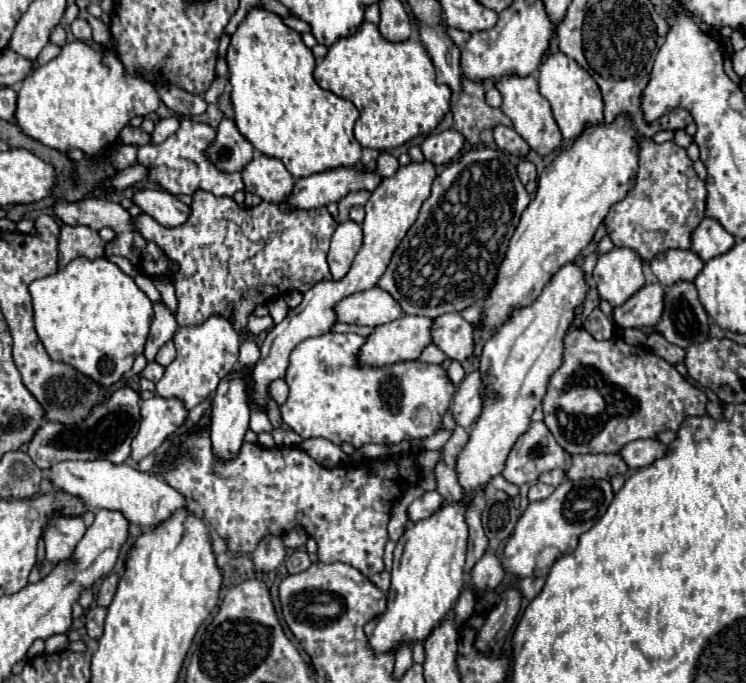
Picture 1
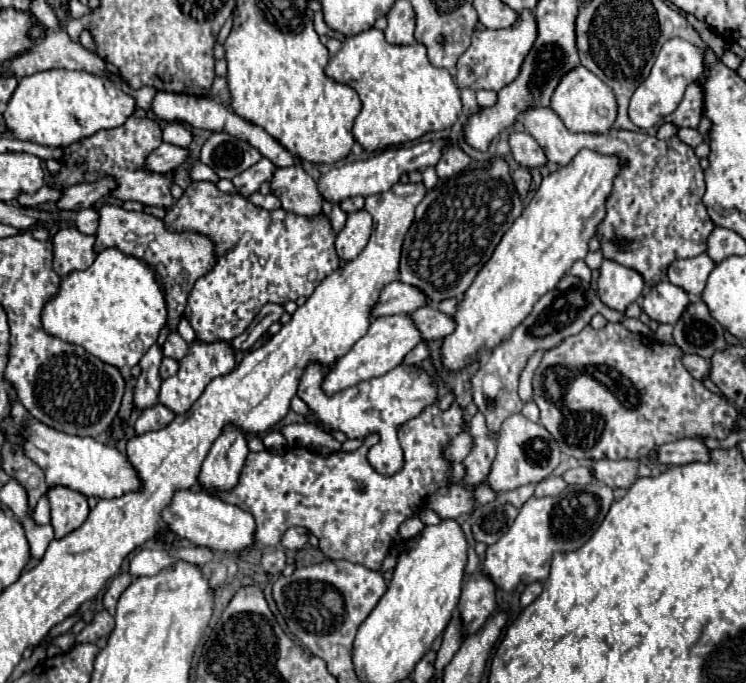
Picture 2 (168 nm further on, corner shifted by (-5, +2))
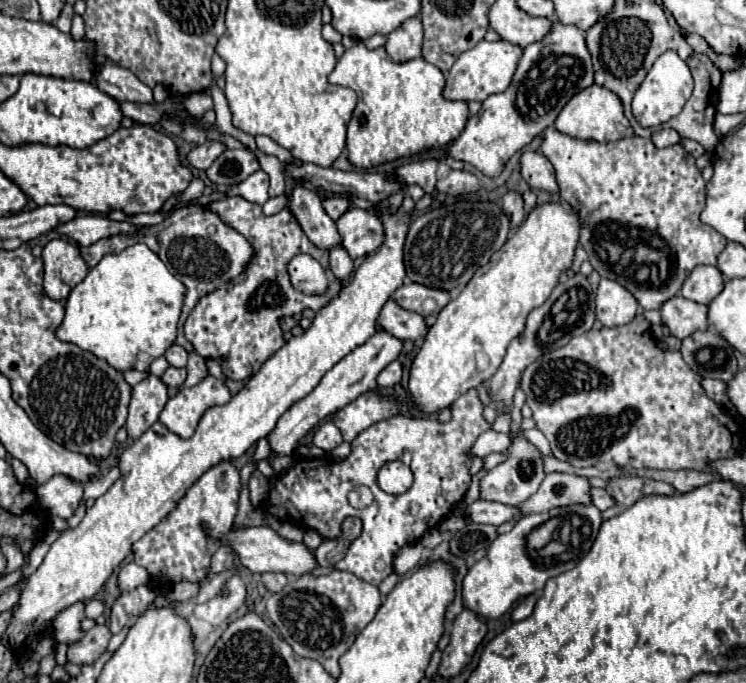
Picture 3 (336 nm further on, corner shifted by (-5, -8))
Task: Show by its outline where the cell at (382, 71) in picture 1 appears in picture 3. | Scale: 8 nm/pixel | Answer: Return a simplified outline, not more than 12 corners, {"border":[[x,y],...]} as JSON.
{"border":[[361,41],[329,83],[359,95],[347,127],[363,169],[463,131],[467,103],[421,57]]}

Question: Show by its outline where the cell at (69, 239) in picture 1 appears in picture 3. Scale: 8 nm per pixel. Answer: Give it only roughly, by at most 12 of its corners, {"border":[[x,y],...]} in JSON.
{"border":[[53,239],[43,249],[43,289],[67,299],[89,273],[79,245]]}

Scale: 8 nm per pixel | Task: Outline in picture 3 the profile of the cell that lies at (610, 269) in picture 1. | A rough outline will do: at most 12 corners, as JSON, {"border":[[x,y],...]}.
{"border":[[601,279],[595,303],[605,327],[631,323],[637,299],[617,281]]}

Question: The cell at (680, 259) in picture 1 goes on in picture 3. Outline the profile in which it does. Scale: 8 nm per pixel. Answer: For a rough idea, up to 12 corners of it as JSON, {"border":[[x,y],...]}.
{"border":[[713,265],[695,267],[681,295],[707,305],[723,289]]}

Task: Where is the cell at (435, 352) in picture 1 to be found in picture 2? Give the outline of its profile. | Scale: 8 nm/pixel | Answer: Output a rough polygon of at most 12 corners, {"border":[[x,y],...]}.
{"border":[[421,341],[403,357],[403,365],[417,365],[429,355]]}

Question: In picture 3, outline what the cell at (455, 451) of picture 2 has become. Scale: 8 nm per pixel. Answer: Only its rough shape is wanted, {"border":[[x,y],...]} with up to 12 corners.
{"border":[[489,429],[473,443],[469,455],[505,453],[507,433]]}

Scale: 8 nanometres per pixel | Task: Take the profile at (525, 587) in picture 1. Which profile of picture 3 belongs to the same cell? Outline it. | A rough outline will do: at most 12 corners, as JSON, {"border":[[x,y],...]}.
{"border":[[537,595],[525,597],[511,613],[513,621],[521,621],[533,613]]}

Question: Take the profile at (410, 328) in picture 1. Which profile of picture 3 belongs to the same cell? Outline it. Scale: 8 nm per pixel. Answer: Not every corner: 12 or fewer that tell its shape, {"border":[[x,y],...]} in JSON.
{"border":[[377,331],[325,373],[269,435],[273,453],[297,441],[361,393],[403,351]]}

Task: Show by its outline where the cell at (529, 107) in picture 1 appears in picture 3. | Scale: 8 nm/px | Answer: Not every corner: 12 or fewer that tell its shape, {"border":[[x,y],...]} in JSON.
{"border":[[583,141],[541,153],[601,277],[643,309],[727,239],[699,221],[681,145]]}

